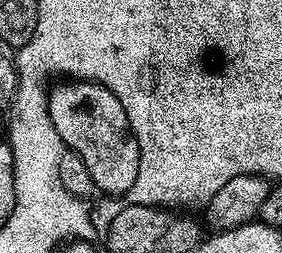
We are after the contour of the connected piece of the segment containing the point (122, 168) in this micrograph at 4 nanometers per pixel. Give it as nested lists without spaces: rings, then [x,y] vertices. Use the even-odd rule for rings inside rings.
[[[86,80],[64,83],[48,91],[47,101],[50,122],[61,136],[62,145],[82,158],[98,193],[125,196],[140,171],[140,146],[128,124],[124,105],[111,89],[99,83]]]

